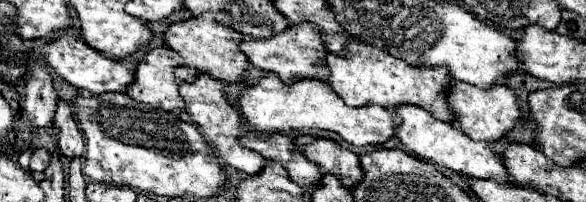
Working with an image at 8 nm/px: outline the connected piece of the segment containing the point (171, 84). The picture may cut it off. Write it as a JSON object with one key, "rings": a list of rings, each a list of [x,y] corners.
{"rings":[[[155,47],[145,53],[143,61],[135,65],[133,83],[127,85],[127,93],[141,103],[149,103],[157,109],[183,109],[183,99],[179,95],[179,81],[173,69],[183,65],[181,57],[169,47]]]}

